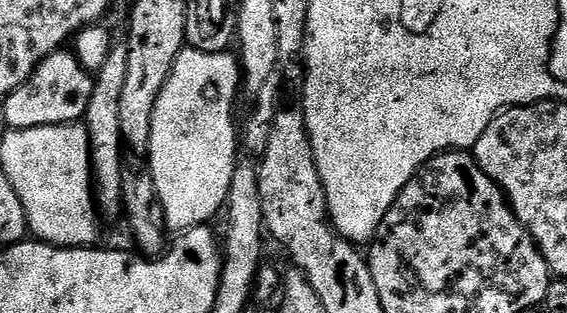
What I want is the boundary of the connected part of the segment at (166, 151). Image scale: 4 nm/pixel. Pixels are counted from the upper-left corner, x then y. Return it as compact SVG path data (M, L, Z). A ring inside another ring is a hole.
M185 47L175 62L173 72L167 78L155 104L151 146L149 152L153 181L165 211L165 220L170 229L188 230L210 223L217 211L226 207L231 178L237 165L239 147L239 116L235 109L243 88L243 69L232 51L200 52L197 48Z

